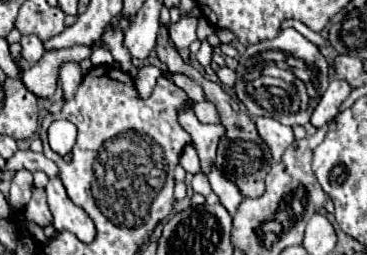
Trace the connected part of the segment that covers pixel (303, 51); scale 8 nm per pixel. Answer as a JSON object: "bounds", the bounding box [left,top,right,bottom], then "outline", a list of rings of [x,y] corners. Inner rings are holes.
{"bounds":[260,27,330,96],"outline":[[[292,27],[284,29],[276,39],[262,41],[260,51],[266,51],[266,49],[284,51],[284,53],[296,57],[296,59],[302,59],[306,65],[316,67],[318,69],[319,96],[326,91],[330,82],[330,63],[322,57],[318,47],[314,43],[310,43],[304,35],[300,35],[296,29],[292,29]]]}

